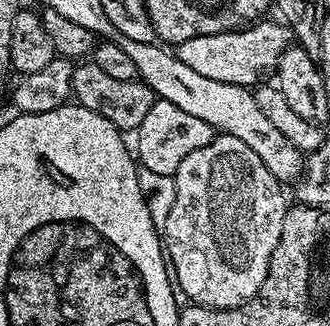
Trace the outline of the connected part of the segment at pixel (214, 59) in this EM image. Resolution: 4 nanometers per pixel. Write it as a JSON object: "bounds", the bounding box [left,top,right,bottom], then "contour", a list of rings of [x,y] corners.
{"bounds":[177,18,293,89],"contour":[[[264,18],[242,30],[232,30],[221,34],[197,34],[189,42],[177,46],[177,55],[195,73],[214,81],[233,83],[250,89],[258,85],[266,76],[270,77],[281,62],[281,54],[292,47],[293,33],[278,19]]]}

